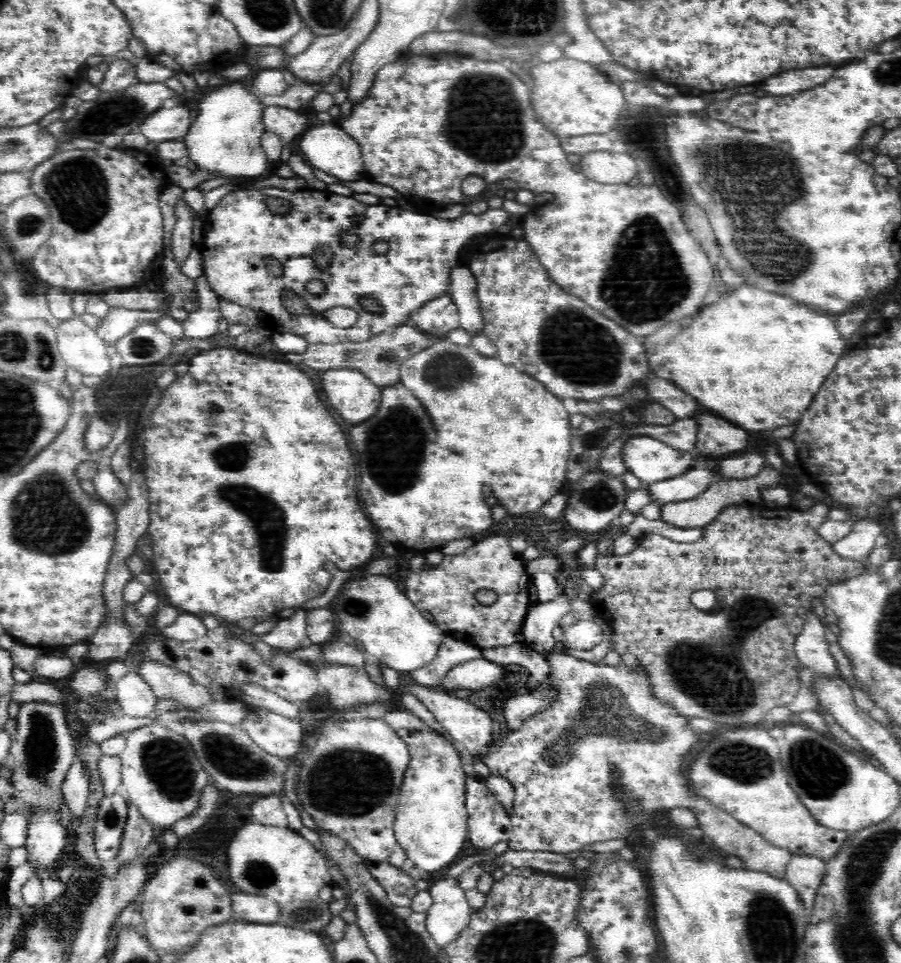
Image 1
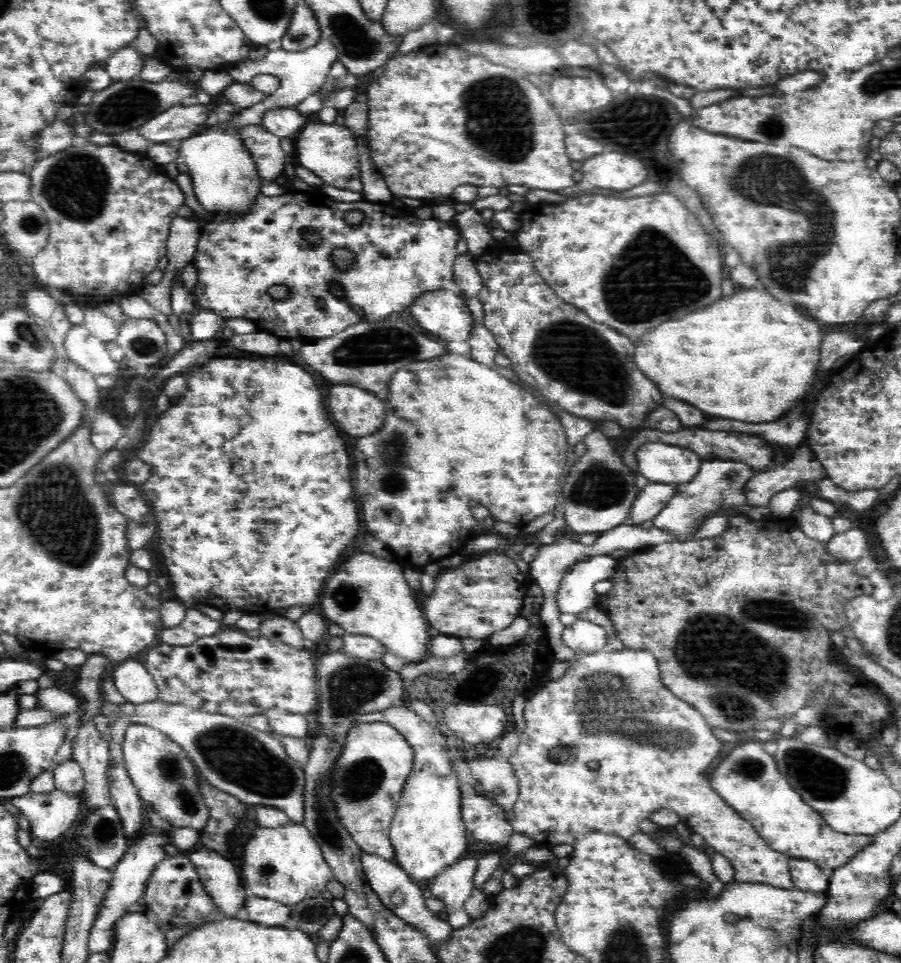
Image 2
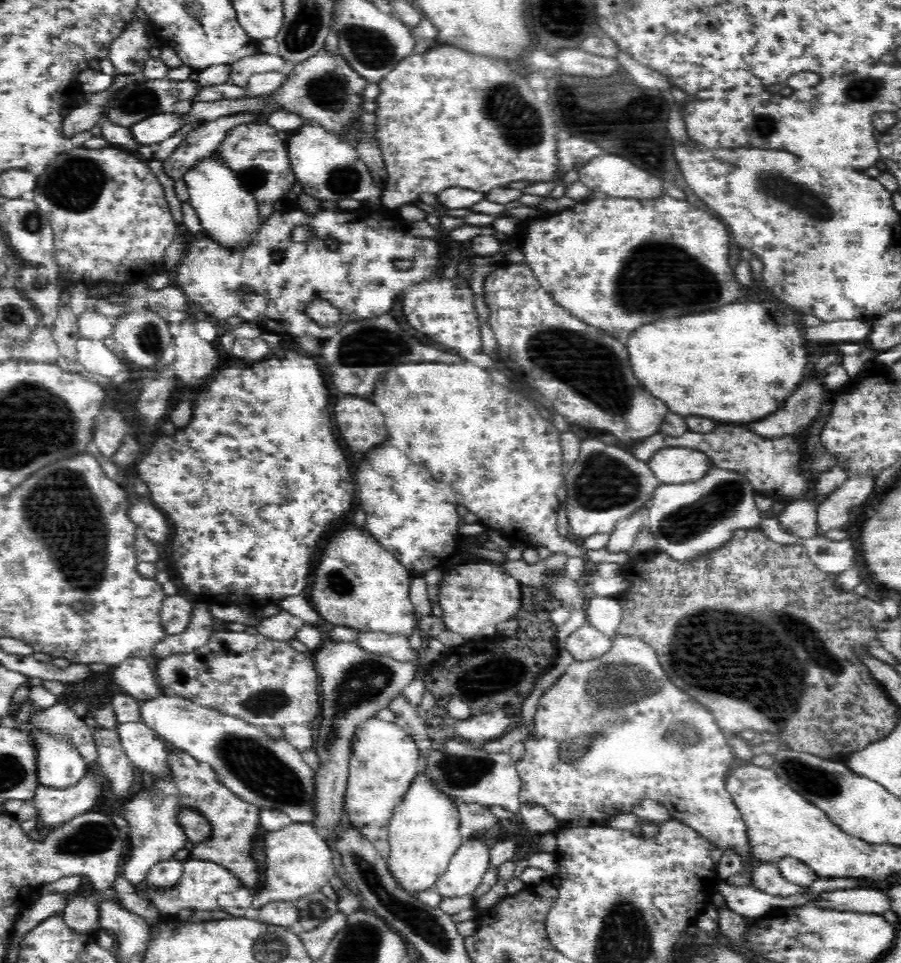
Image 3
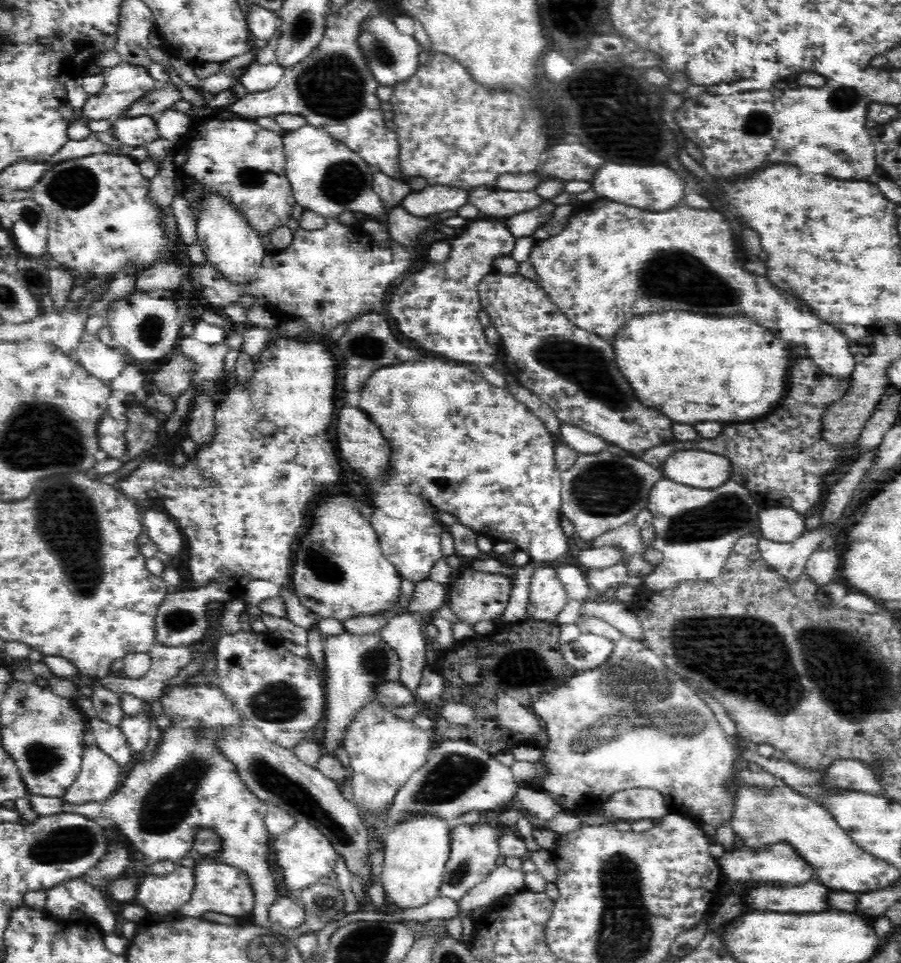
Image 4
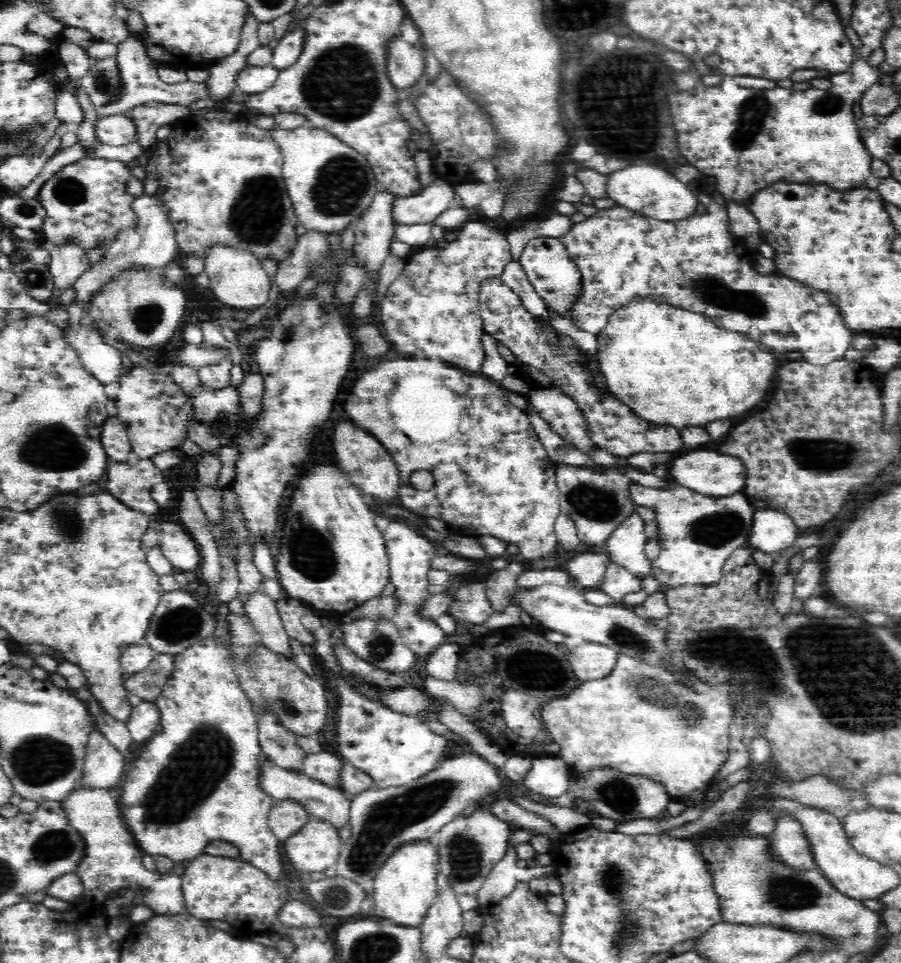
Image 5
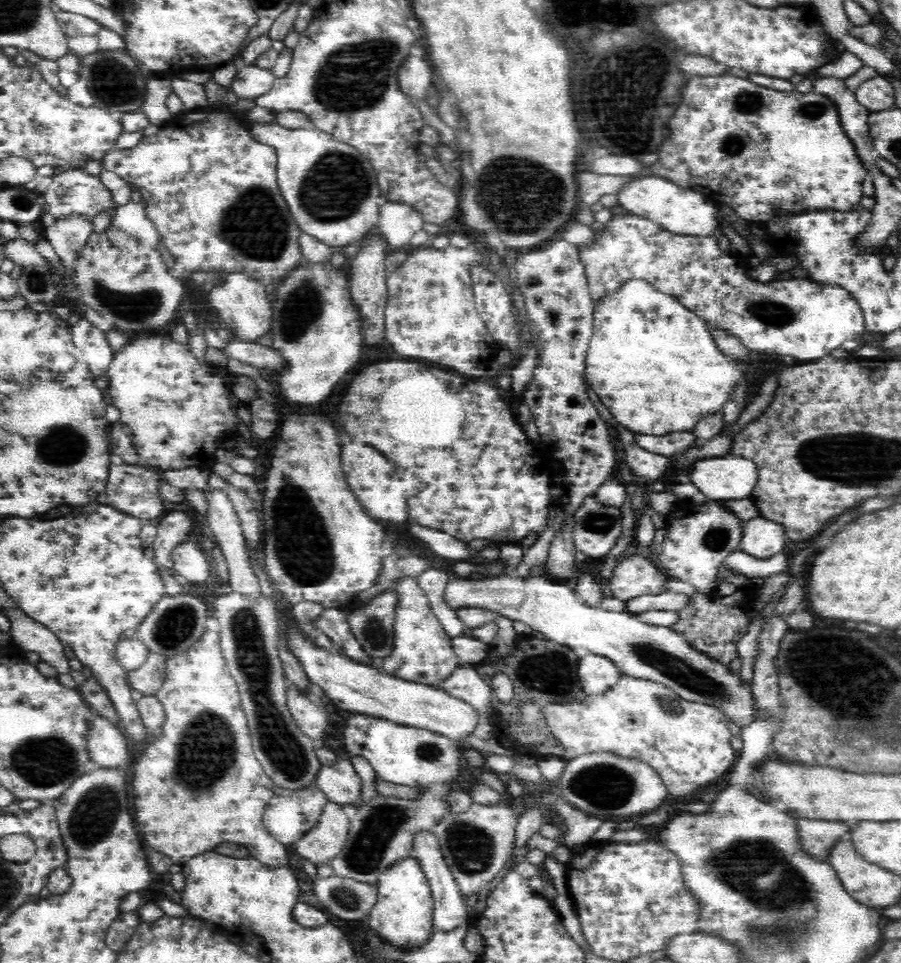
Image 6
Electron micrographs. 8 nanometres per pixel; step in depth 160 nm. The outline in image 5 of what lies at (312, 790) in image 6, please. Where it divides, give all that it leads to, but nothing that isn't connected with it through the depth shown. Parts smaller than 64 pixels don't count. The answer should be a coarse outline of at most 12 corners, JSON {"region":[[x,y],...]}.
{"region":[[280,800],[268,826],[281,841],[311,818],[295,800]]}

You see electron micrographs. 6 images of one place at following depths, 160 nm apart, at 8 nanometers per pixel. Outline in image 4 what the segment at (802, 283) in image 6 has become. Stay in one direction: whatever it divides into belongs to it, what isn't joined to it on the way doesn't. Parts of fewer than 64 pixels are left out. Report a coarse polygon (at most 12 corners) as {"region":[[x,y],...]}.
{"region":[[602,198],[533,246],[612,342],[641,313],[744,315],[848,380],[848,337],[744,269],[720,211]]}

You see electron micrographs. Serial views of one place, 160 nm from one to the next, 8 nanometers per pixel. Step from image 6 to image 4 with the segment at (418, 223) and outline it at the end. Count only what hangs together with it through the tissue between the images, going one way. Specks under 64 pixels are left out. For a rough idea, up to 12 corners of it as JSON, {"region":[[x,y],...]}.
{"region":[[427,185],[405,196],[410,214],[428,218],[468,203],[466,190]]}

